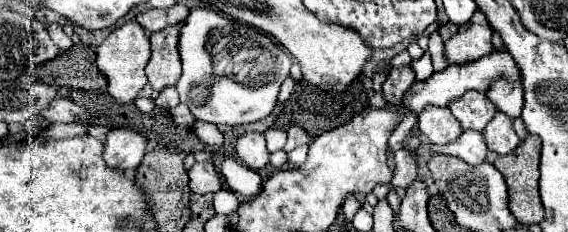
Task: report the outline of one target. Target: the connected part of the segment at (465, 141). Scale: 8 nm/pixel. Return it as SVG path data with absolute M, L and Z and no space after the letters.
M464 131L456 141L448 143L448 145L428 145L430 151L438 151L438 153L450 153L456 155L460 159L464 159L466 163L482 163L486 159L486 151L488 145L484 145L484 133L476 133L476 131Z

